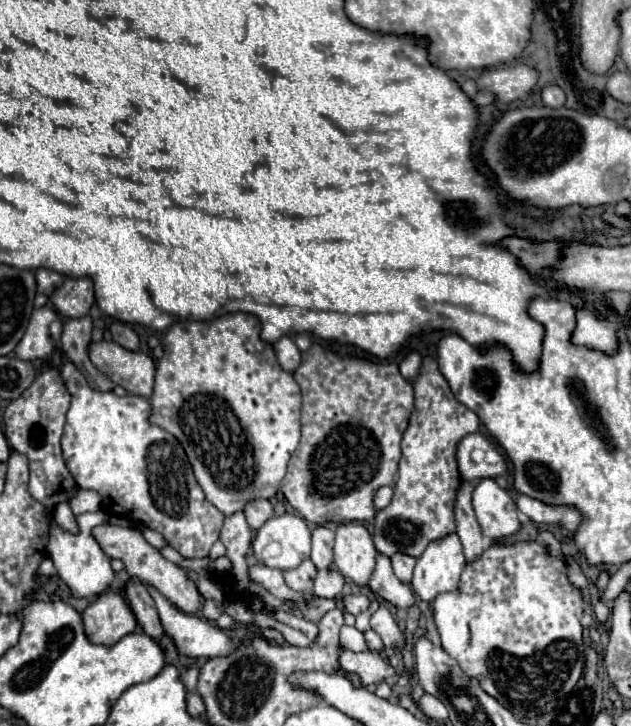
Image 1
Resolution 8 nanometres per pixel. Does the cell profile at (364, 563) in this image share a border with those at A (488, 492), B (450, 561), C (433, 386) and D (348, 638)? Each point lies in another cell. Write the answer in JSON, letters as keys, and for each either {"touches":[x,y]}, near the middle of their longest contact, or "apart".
{"A":"apart","B":"apart","C":{"touches":[375,545]},"D":"apart"}

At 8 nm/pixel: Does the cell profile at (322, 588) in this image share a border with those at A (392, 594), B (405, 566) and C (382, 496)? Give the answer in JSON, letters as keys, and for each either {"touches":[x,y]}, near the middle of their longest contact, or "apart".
{"A":"apart","B":"apart","C":"apart"}

